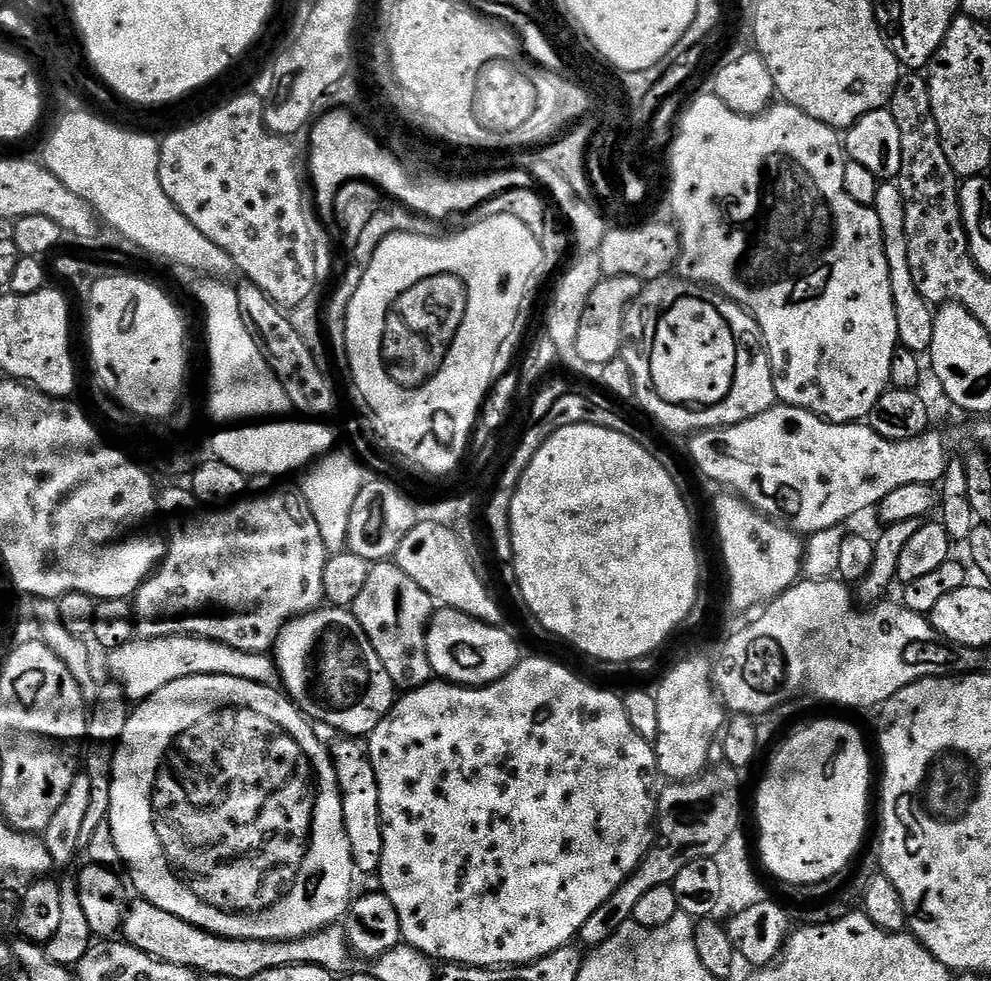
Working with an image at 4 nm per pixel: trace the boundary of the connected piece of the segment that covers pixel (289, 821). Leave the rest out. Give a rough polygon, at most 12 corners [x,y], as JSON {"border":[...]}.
{"border":[[162,686],[107,816],[143,899],[207,932],[345,919],[326,748],[279,687]]}

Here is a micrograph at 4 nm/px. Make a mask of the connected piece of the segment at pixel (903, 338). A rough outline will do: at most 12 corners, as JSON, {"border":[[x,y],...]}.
{"border":[[880,182],[874,203],[890,270],[899,347],[924,354],[934,308],[910,275],[899,183]]}

